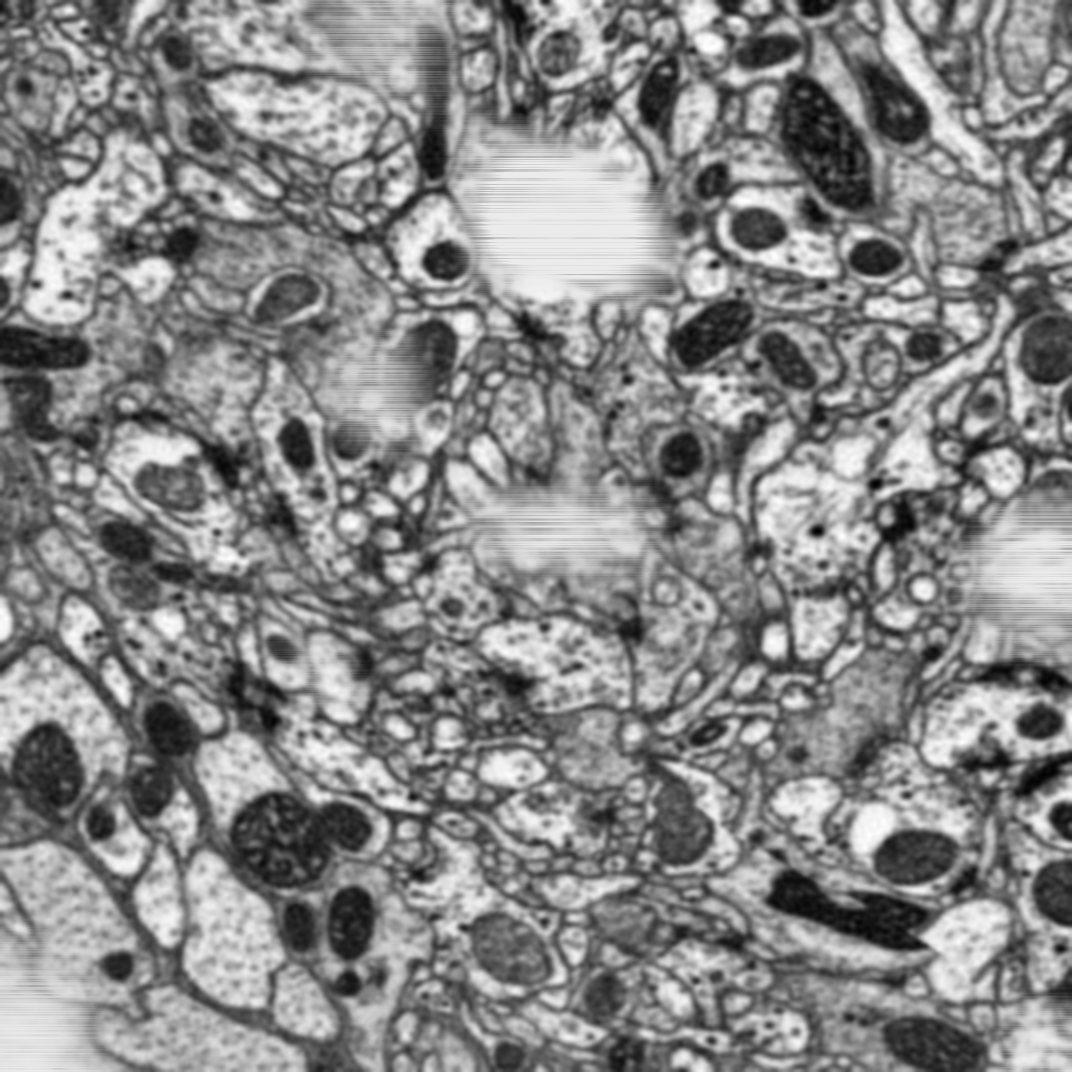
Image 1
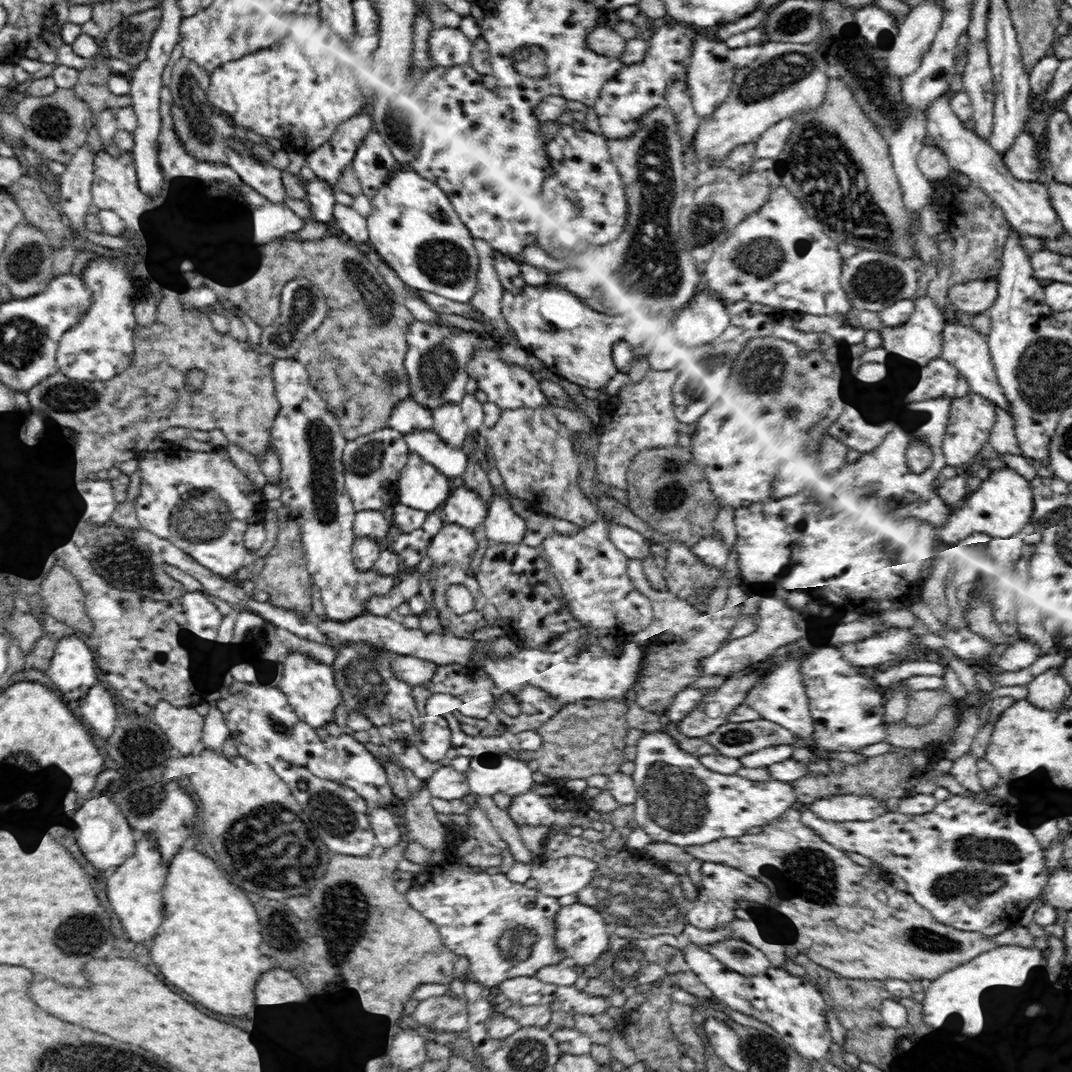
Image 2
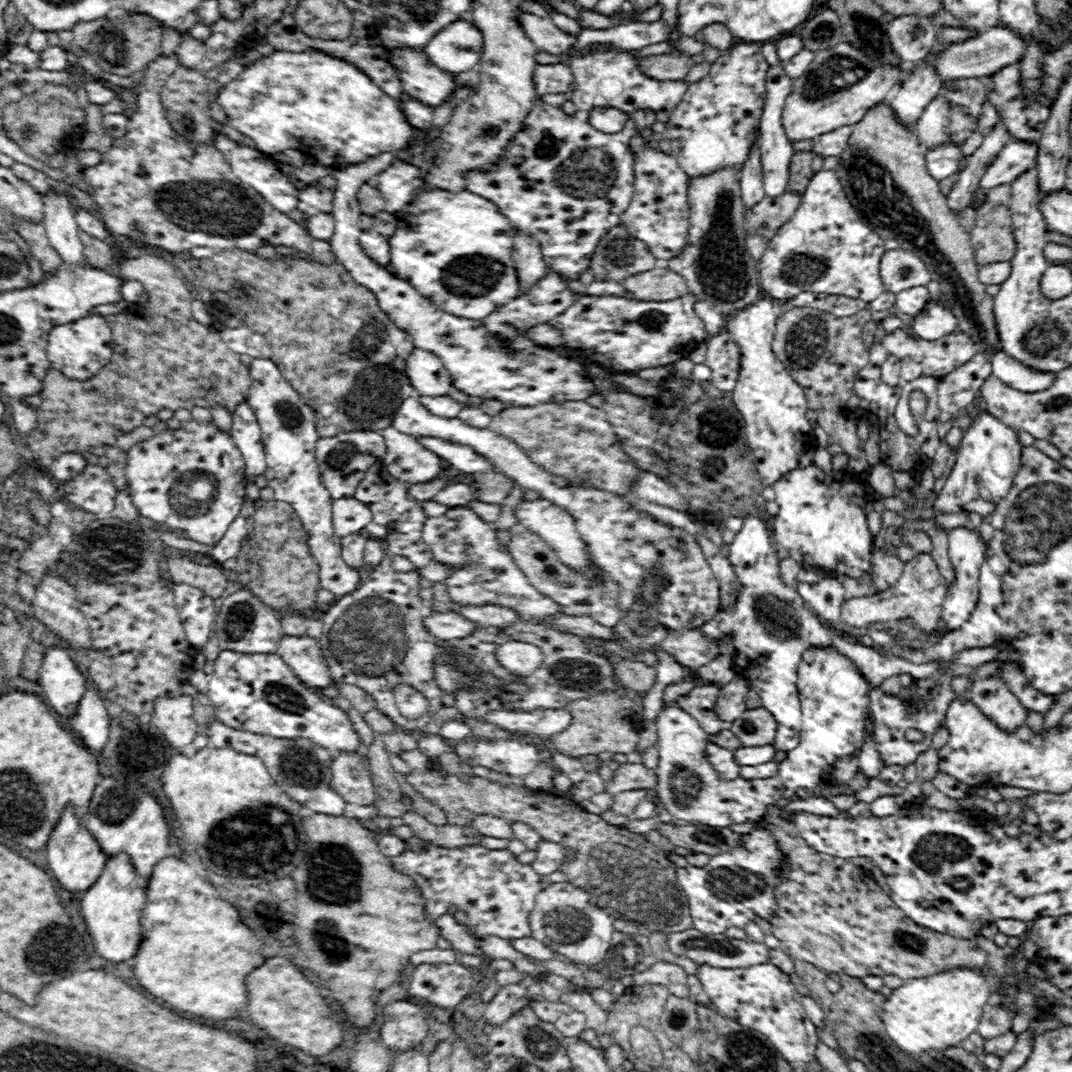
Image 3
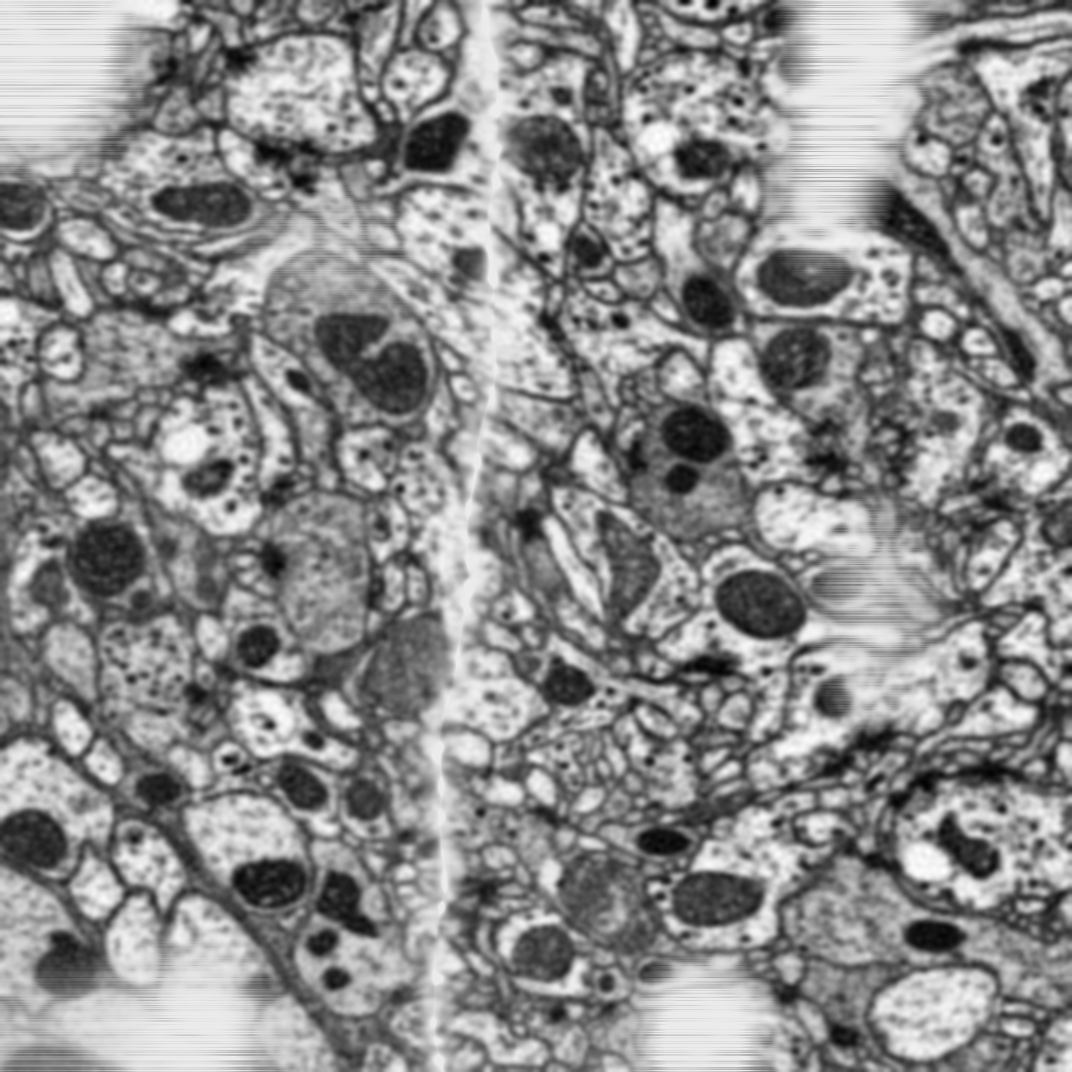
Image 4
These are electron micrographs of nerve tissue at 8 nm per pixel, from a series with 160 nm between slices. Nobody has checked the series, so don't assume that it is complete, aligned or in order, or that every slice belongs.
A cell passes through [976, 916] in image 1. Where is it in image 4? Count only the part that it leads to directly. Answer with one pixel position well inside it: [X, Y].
[922, 1018]

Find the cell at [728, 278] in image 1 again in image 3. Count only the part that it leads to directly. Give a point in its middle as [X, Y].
[775, 413]

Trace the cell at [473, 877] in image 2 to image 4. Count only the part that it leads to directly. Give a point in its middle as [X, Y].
[472, 901]

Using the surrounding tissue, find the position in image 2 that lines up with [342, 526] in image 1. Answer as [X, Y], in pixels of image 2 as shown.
[356, 546]

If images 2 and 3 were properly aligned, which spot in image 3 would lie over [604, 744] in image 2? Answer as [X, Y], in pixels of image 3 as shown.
[629, 725]

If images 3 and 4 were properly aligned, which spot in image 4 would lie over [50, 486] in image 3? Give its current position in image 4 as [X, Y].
[40, 483]

